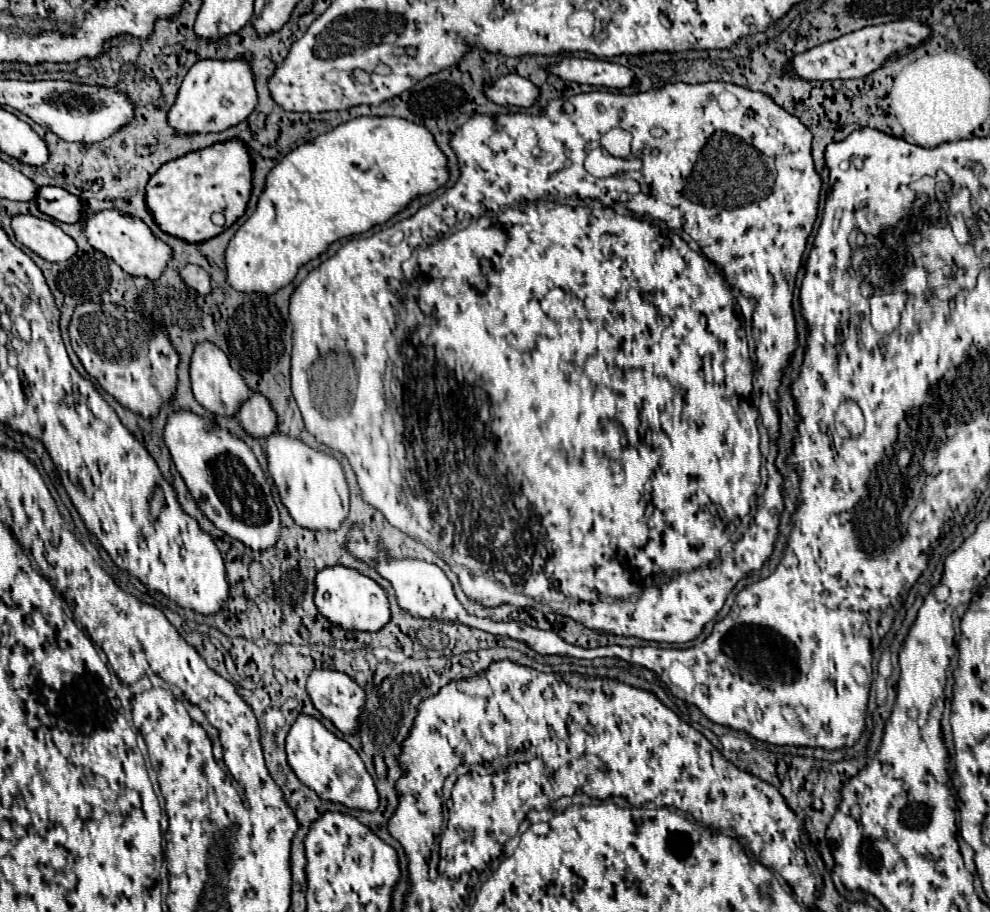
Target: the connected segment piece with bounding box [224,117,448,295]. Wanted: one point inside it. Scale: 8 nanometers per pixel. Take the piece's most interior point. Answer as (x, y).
(360, 174)

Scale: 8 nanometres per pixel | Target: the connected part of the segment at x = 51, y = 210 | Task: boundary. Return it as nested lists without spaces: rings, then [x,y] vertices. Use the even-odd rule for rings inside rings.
[[[40,187],[40,199],[36,199],[36,205],[42,213],[62,223],[76,223],[82,211],[82,201],[60,187]]]

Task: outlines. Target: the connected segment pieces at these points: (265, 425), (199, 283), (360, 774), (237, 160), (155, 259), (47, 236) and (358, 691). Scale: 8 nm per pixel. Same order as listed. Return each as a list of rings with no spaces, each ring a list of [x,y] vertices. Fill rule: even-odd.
[[[254,393],[254,397],[246,399],[240,405],[236,419],[242,429],[254,439],[264,439],[270,433],[276,433],[276,413],[270,409],[266,397],[260,393]]]
[[[188,265],[188,267],[184,267],[184,271],[180,271],[180,277],[182,277],[182,281],[190,287],[190,289],[194,289],[196,293],[200,293],[200,295],[204,295],[204,293],[210,293],[210,275],[202,269],[202,267],[198,267],[198,265]]]
[[[300,715],[294,721],[286,737],[286,755],[288,755],[288,765],[292,767],[296,777],[306,787],[316,791],[316,795],[322,801],[340,803],[348,809],[376,811],[378,793],[362,759],[344,739],[338,739],[334,733],[330,733],[318,719],[310,715]]]
[[[232,139],[164,163],[164,167],[160,167],[160,171],[156,171],[148,181],[144,203],[160,231],[188,243],[202,243],[220,235],[244,215],[252,191],[250,177],[252,167],[248,149],[242,141]],[[212,213],[222,213],[226,217],[226,225],[216,227],[210,221]]]
[[[100,211],[90,215],[84,223],[84,235],[94,251],[100,251],[108,259],[112,259],[132,277],[158,279],[166,263],[172,259],[172,251],[166,243],[158,241],[140,219],[134,219],[122,211]]]
[[[14,215],[10,225],[16,241],[46,261],[60,263],[76,253],[74,239],[46,219],[32,215]]]
[[[316,669],[310,673],[308,677],[308,695],[314,703],[314,707],[328,719],[334,723],[334,727],[344,733],[344,735],[356,735],[356,731],[360,729],[360,719],[364,713],[364,699],[366,693],[364,689],[346,673],[340,671],[330,671],[330,669]]]

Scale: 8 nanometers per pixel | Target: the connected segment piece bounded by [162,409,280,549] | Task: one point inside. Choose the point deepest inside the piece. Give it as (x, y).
(221, 473)

